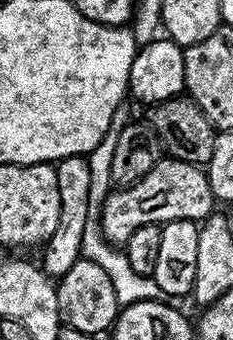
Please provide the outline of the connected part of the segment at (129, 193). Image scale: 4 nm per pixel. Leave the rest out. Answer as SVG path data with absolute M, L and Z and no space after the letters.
M162 157L137 183L110 190L102 202L100 229L112 245L125 245L141 226L164 225L180 219L204 221L214 214L215 200L208 174L198 164Z

